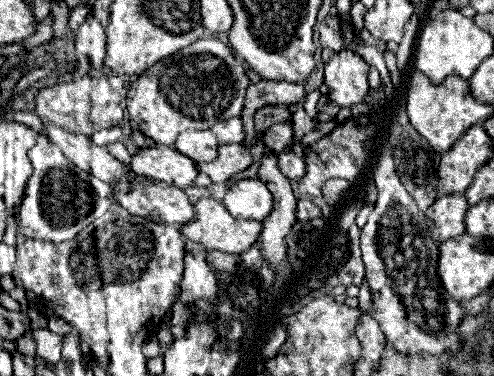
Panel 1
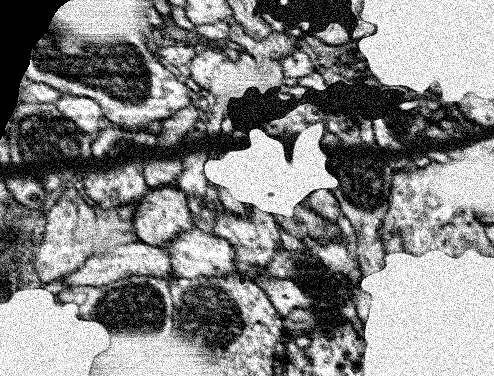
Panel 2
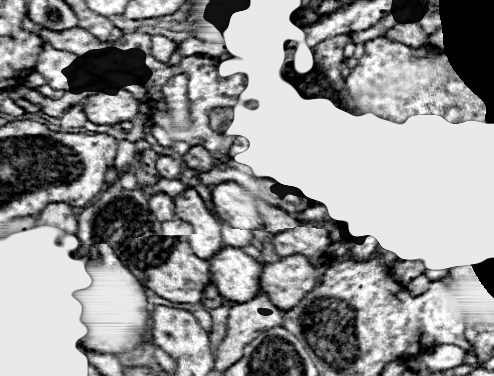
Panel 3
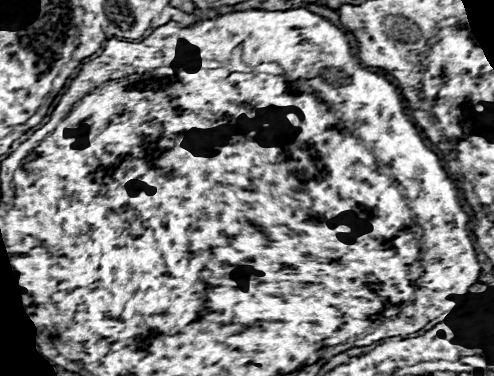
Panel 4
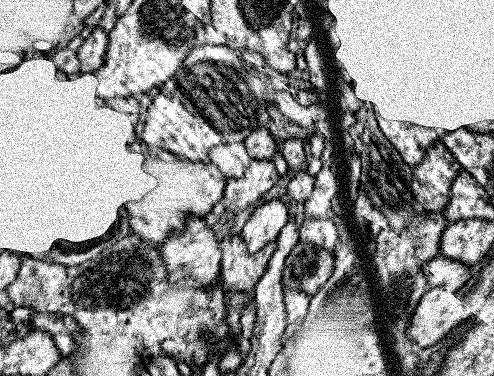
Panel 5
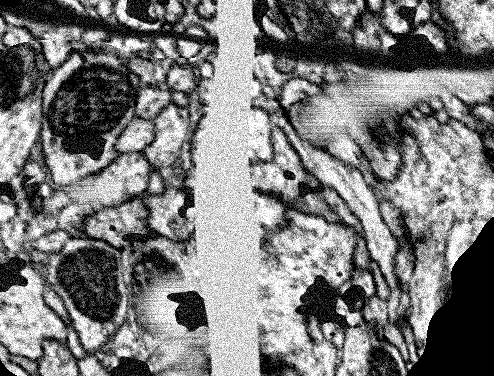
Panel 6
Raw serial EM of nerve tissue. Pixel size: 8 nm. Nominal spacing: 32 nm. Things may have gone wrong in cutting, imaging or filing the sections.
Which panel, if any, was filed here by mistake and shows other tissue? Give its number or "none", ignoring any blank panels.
4

